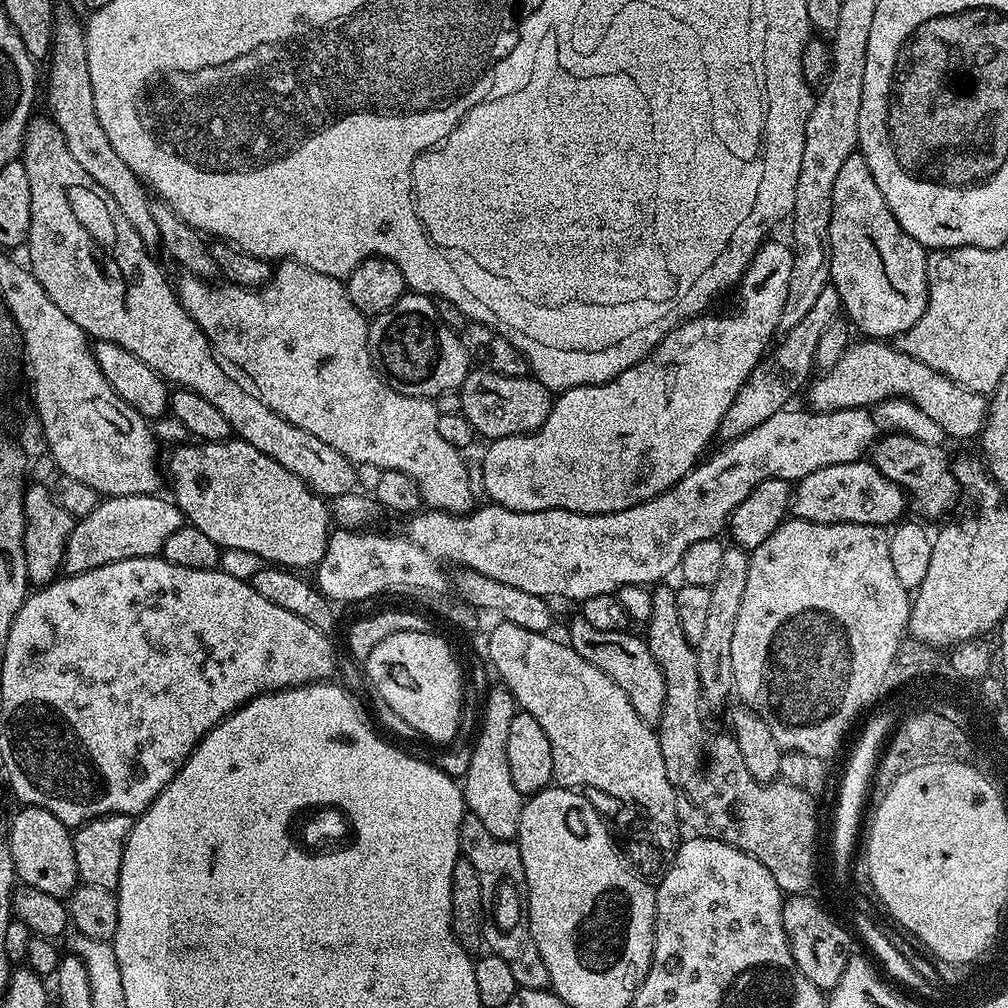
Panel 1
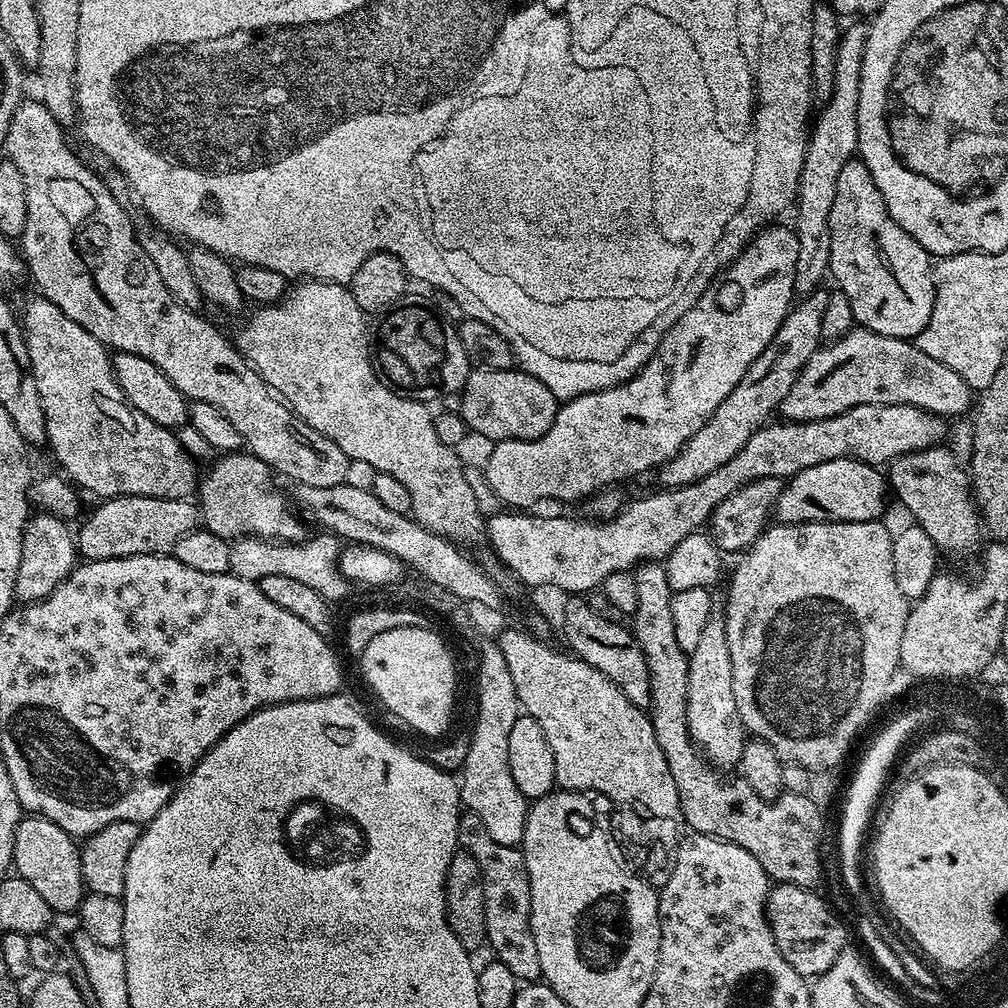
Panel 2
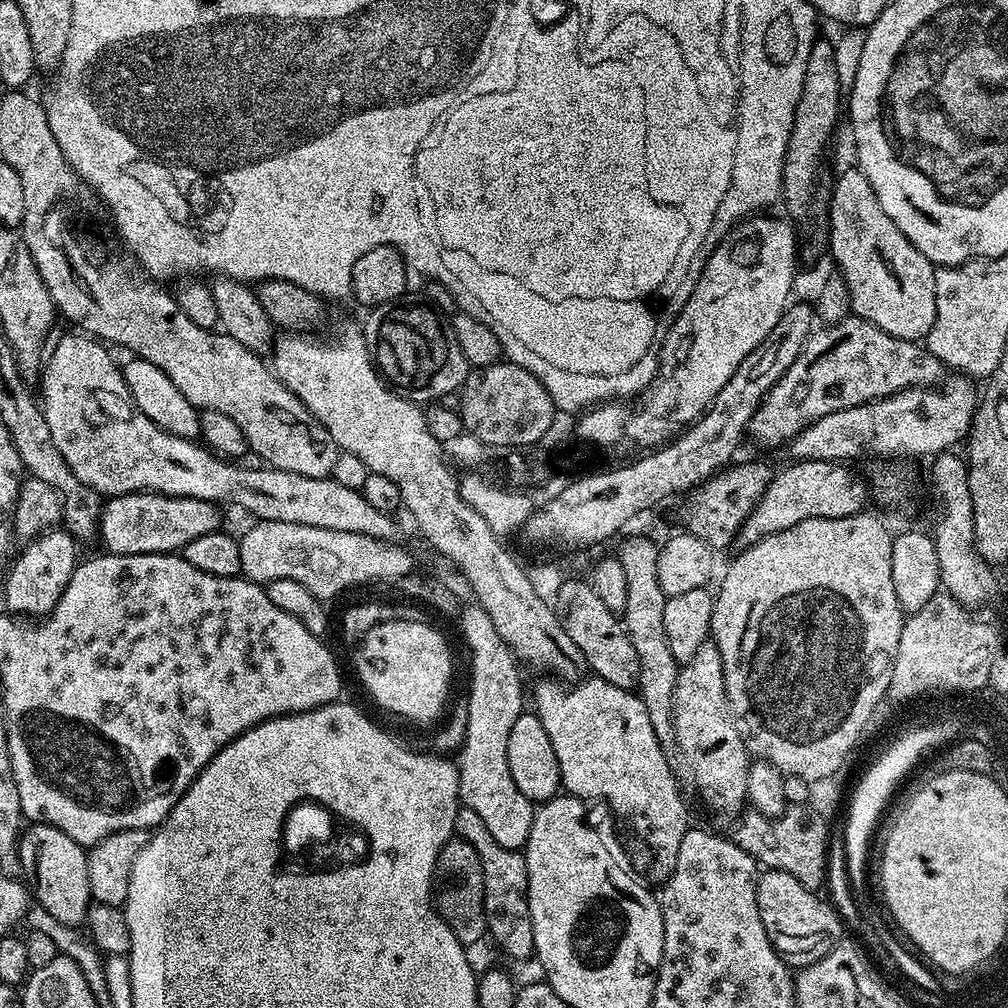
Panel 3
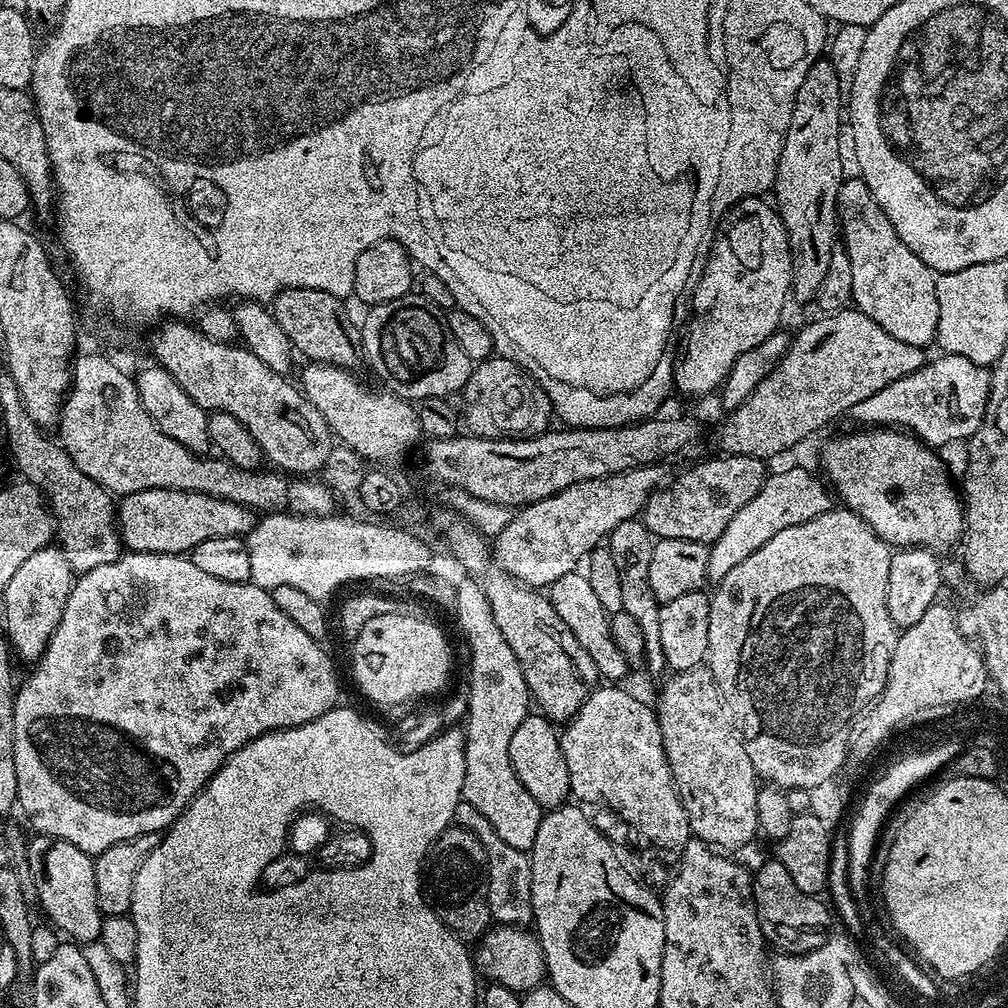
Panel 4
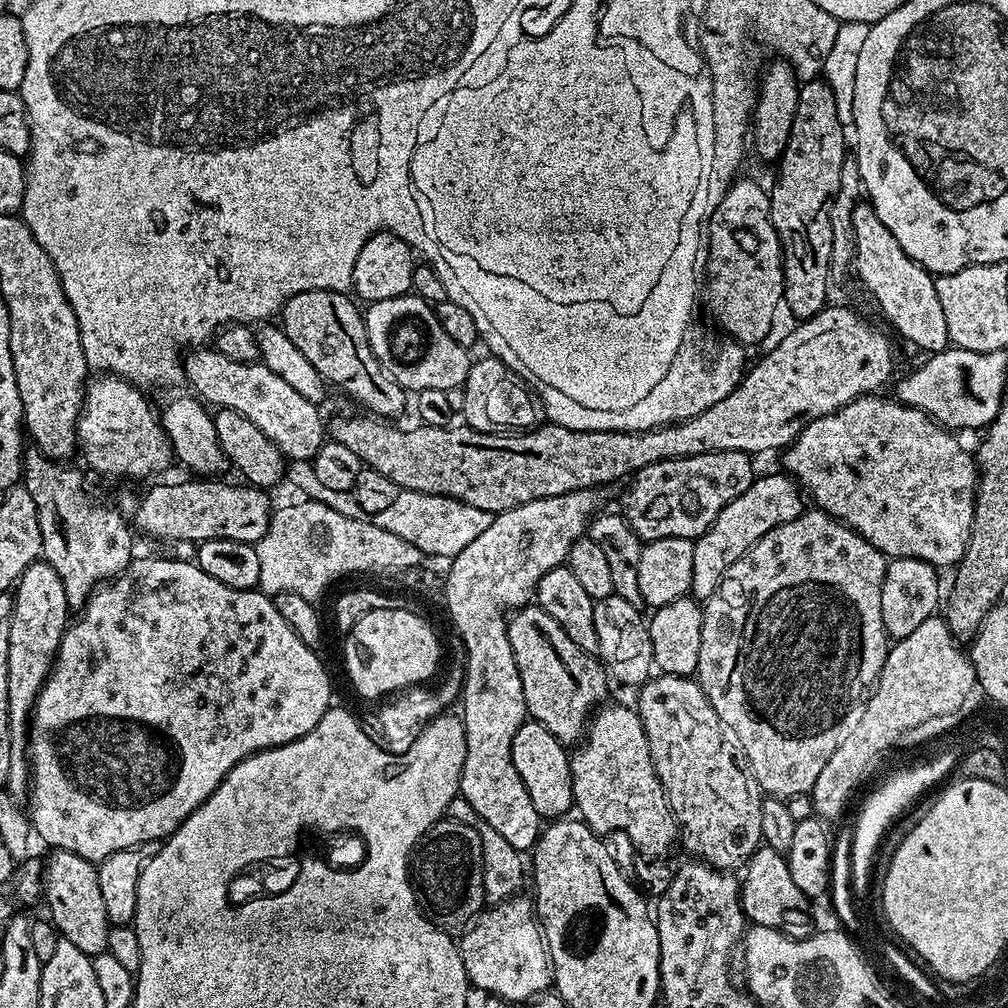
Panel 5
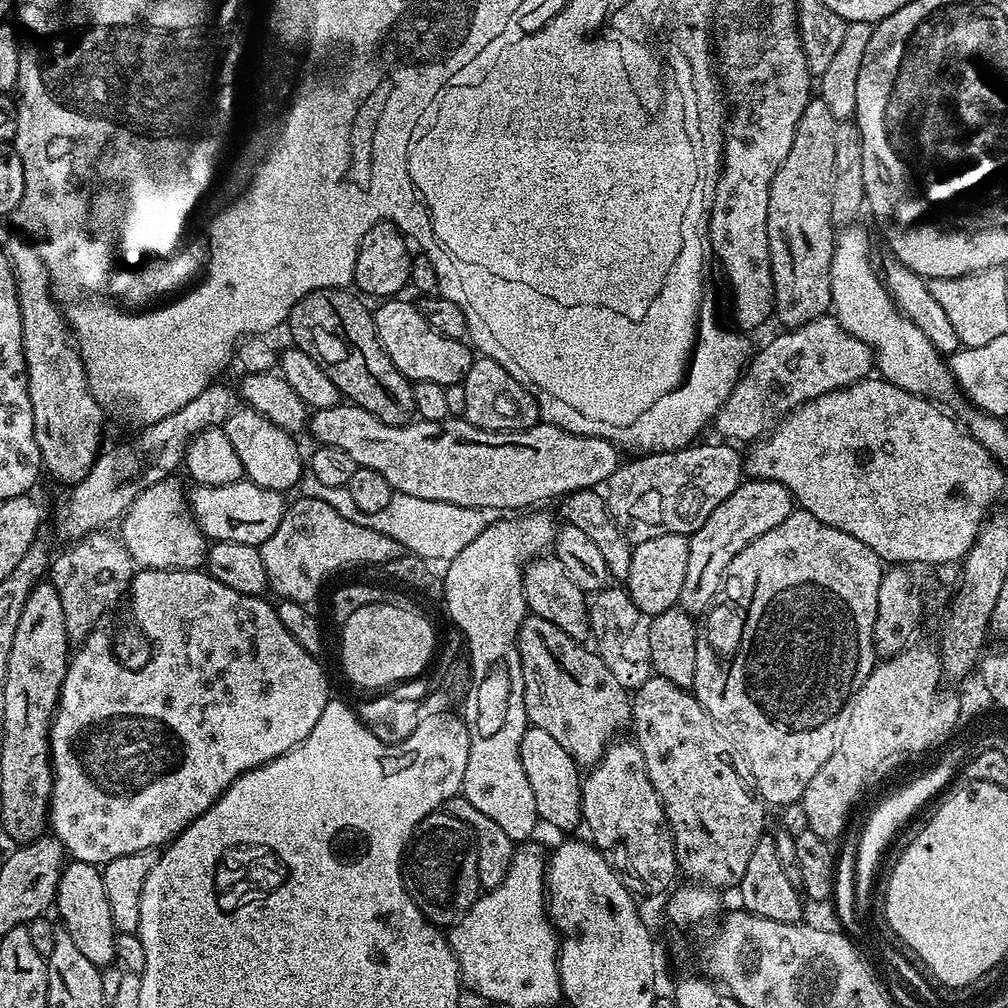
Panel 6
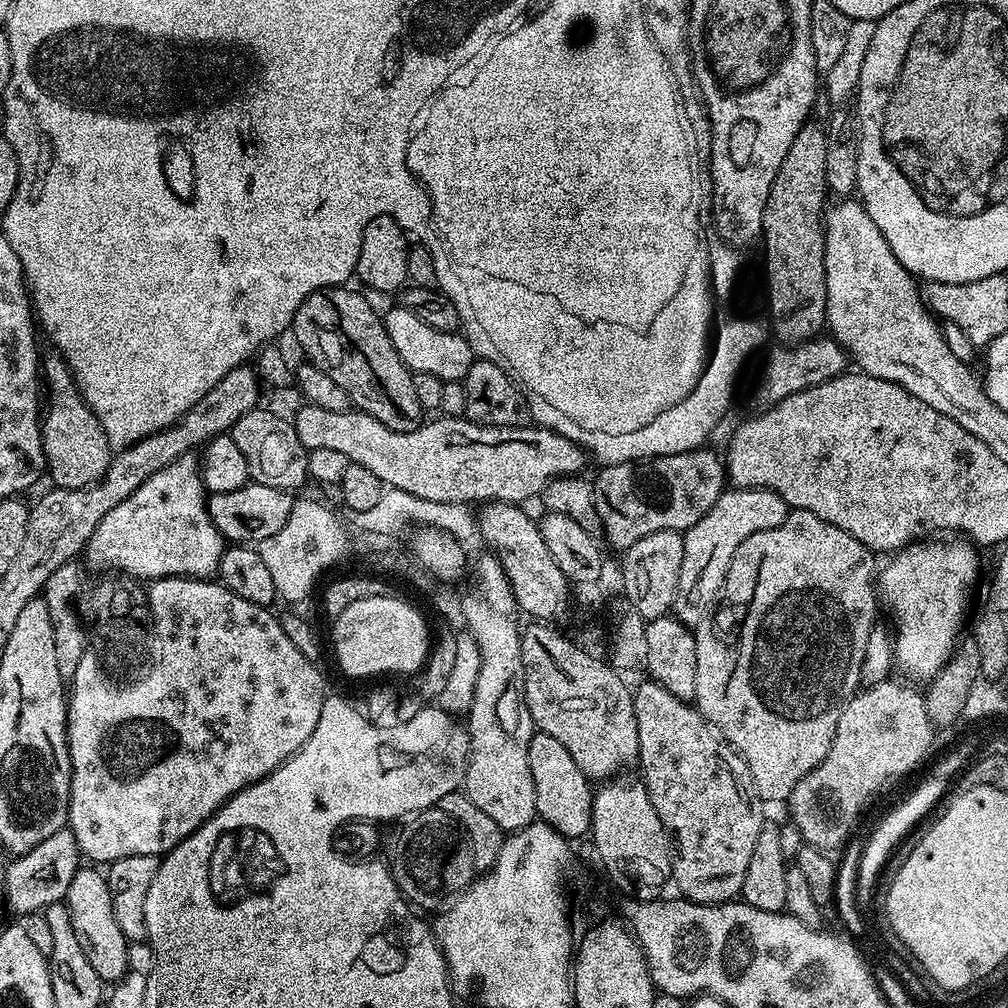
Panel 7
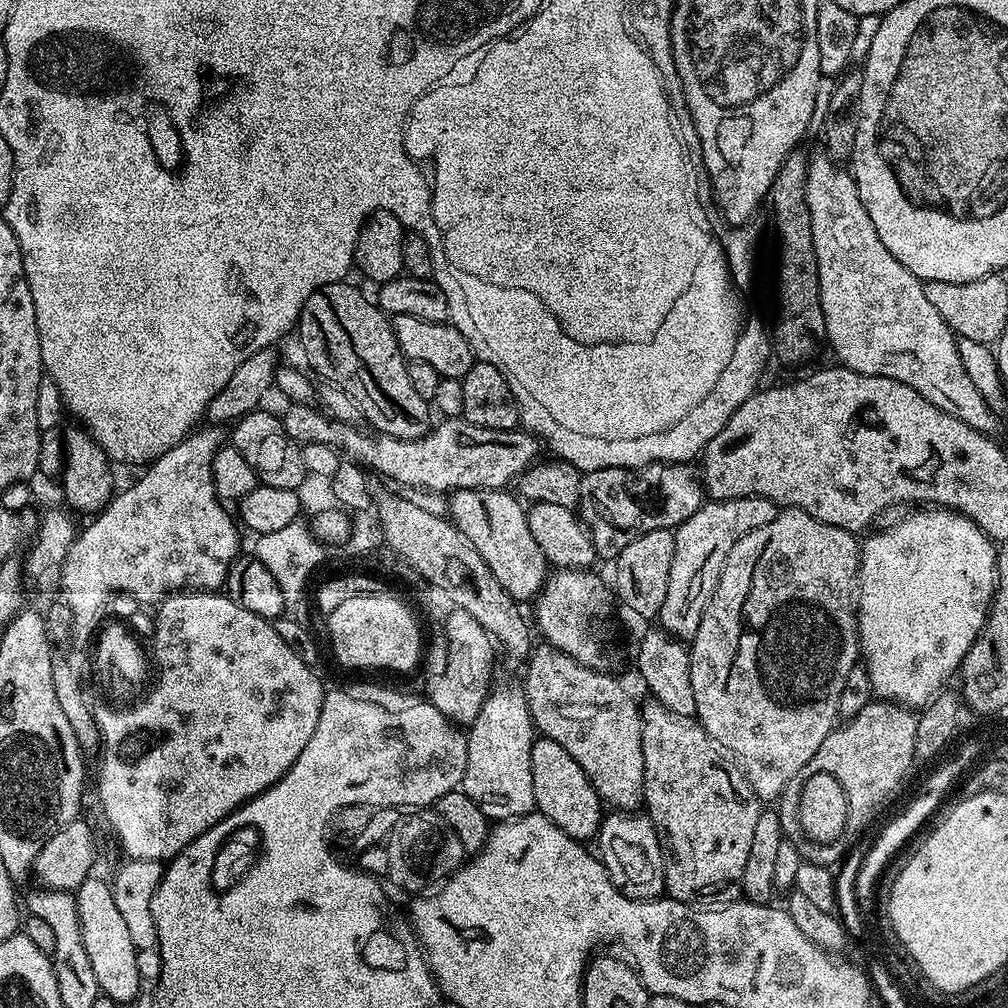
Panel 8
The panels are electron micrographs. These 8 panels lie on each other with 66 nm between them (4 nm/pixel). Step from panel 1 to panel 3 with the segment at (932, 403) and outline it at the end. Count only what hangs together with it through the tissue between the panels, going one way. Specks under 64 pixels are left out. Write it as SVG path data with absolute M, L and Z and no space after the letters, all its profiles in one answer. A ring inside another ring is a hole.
M849 314L837 324L826 324L808 333L808 341L802 346L798 358L782 374L776 385L768 391L766 398L758 406L754 418L748 423L747 435L756 444L764 448L776 448L787 445L802 430L806 430L818 418L862 406L871 400L880 400L884 396L893 396L907 388L931 388L945 379L944 363L923 344L914 340L903 340L886 334L878 326L863 320L861 316Z

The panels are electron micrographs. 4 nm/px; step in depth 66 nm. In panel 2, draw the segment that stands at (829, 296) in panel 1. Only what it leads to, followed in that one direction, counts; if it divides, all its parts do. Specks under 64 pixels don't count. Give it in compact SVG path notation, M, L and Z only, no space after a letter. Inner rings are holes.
M817 290L807 293L801 299L804 300L801 304L800 301L793 303L782 326L778 326L778 334L774 334L770 346L766 346L766 350L762 350L762 354L750 362L746 374L742 374L742 382L738 382L738 386L726 394L722 406L710 414L702 430L698 430L698 434L694 434L694 438L690 438L690 442L678 450L676 457L667 460L659 469L658 475L664 488L690 486L706 478L706 474L714 474L718 466L726 466L726 462L730 462L730 458L734 458L734 454L738 454L738 450L750 442L752 435L773 419L786 394L790 394L790 386L794 386L806 362L810 362L817 348L821 347L822 310L826 310L828 298L827 291Z

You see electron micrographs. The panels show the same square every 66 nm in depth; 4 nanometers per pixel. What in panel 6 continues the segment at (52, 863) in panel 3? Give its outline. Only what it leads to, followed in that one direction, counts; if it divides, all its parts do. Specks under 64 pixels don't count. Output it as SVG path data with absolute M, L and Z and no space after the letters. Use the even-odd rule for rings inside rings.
M73 859L65 863L57 884L54 912L60 915L59 923L70 934L74 946L85 958L90 958L94 966L101 970L109 967L116 959L114 942L117 938L116 927L110 918L110 902L102 886L102 871L97 865Z

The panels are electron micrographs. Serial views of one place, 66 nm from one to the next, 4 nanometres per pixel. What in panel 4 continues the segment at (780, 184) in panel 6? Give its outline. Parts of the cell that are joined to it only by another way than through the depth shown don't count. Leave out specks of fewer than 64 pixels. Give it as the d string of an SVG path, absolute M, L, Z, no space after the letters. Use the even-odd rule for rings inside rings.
M828 58L813 62L810 70L806 70L806 78L802 78L802 86L798 86L798 94L794 98L794 106L790 114L790 126L785 130L784 144L777 160L774 193L774 207L780 213L780 220L790 242L792 255L792 290L791 295L800 300L811 301L816 291L822 286L822 278L826 278L826 266L830 266L830 250L838 236L838 217L836 203L838 190L846 179L844 160L840 157L840 120L842 124L842 99L839 94L839 80L834 66Z

